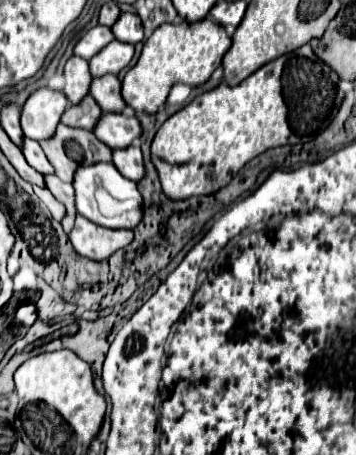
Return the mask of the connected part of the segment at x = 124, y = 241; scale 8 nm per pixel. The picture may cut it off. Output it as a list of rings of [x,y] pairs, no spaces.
[[[76,215],[74,227],[68,233],[68,239],[76,253],[80,253],[82,257],[100,261],[100,259],[108,259],[116,249],[126,247],[132,241],[132,231],[106,229],[84,219],[82,215]]]

